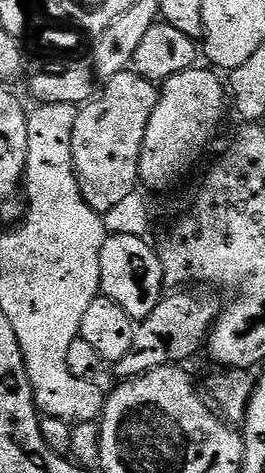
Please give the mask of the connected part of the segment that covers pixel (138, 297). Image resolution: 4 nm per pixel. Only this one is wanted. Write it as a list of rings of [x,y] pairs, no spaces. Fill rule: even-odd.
[[[111,234],[100,248],[101,293],[108,300],[120,304],[120,308],[135,320],[148,317],[164,297],[162,261],[158,259],[157,249],[148,243],[146,238]]]

